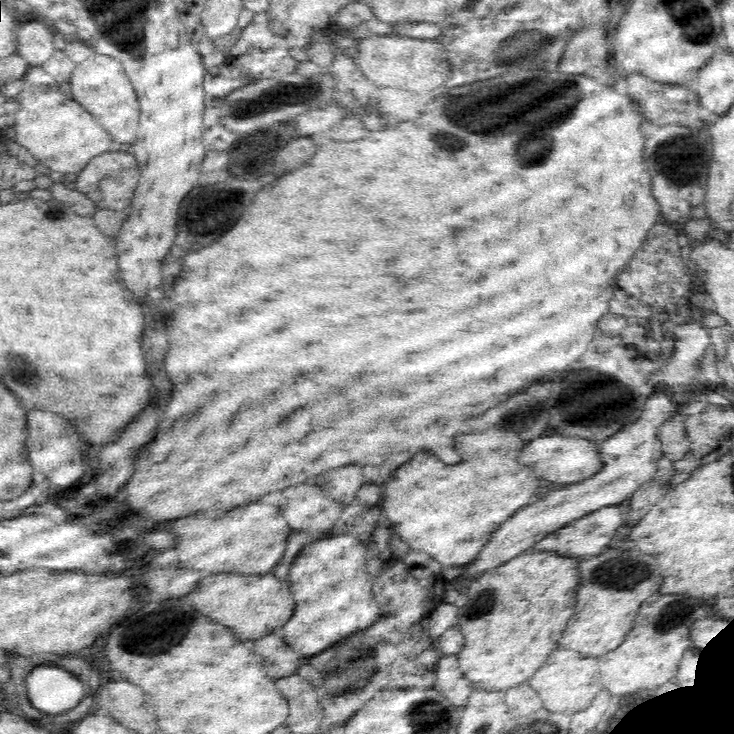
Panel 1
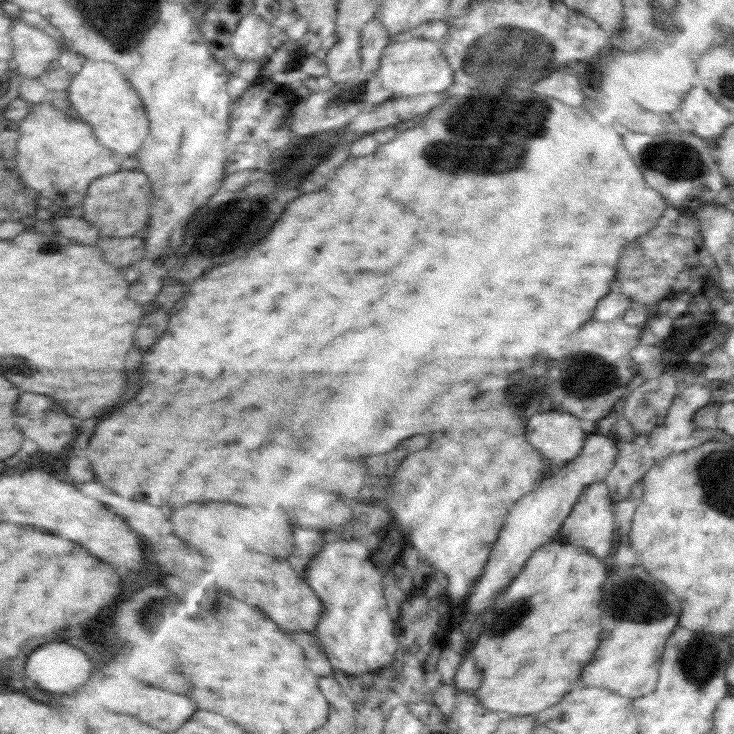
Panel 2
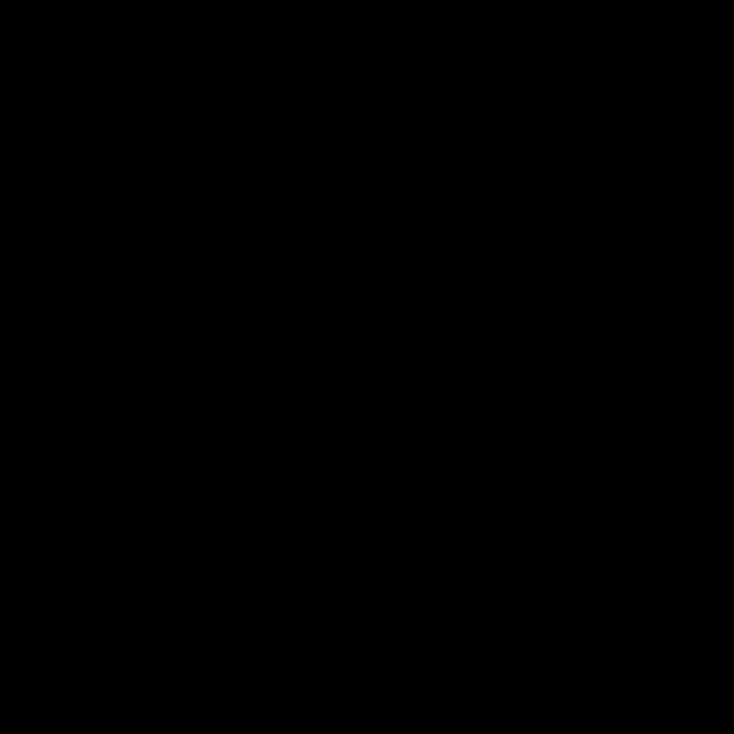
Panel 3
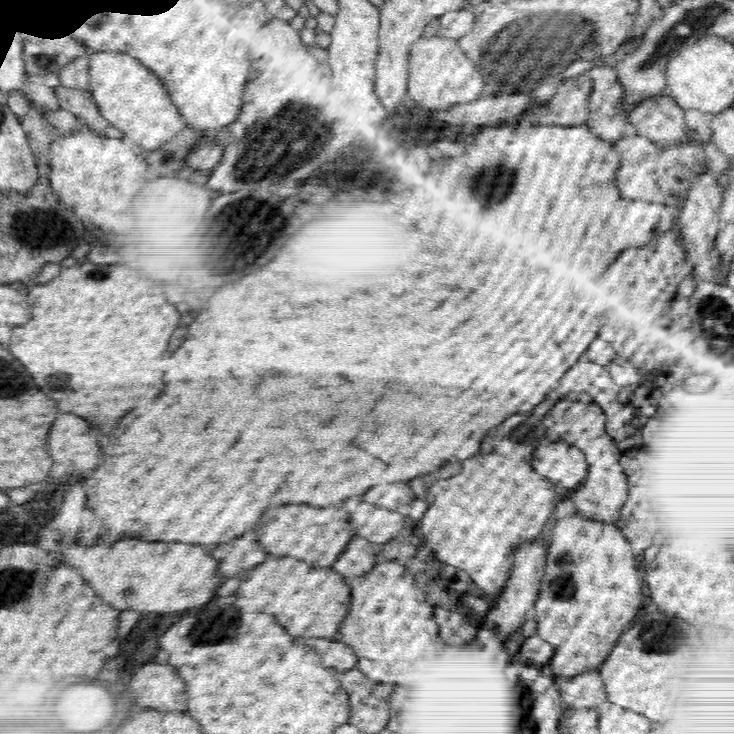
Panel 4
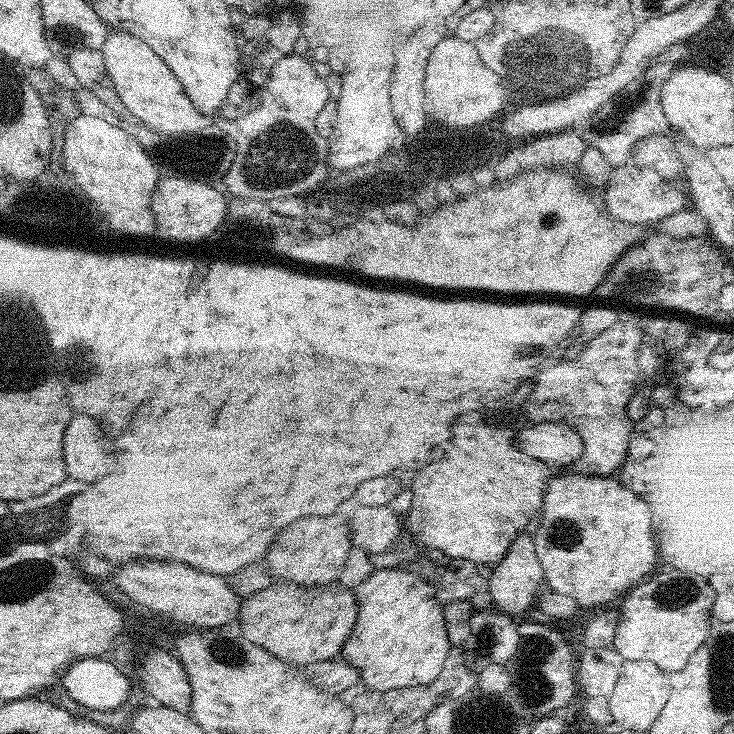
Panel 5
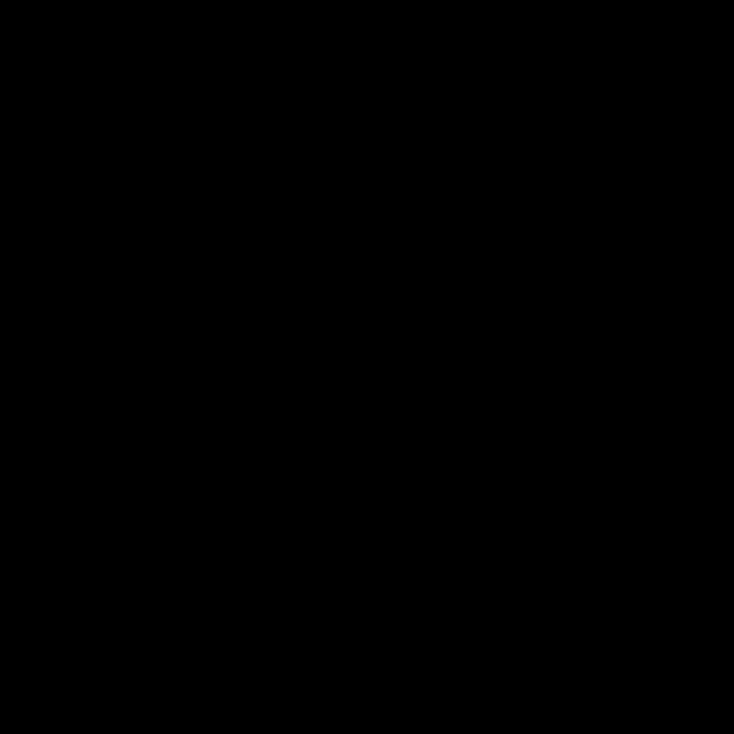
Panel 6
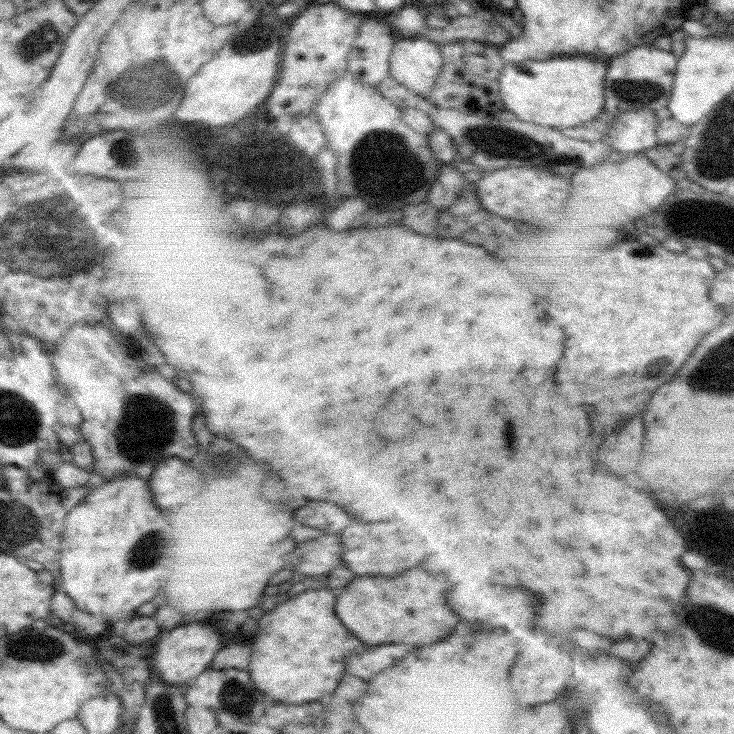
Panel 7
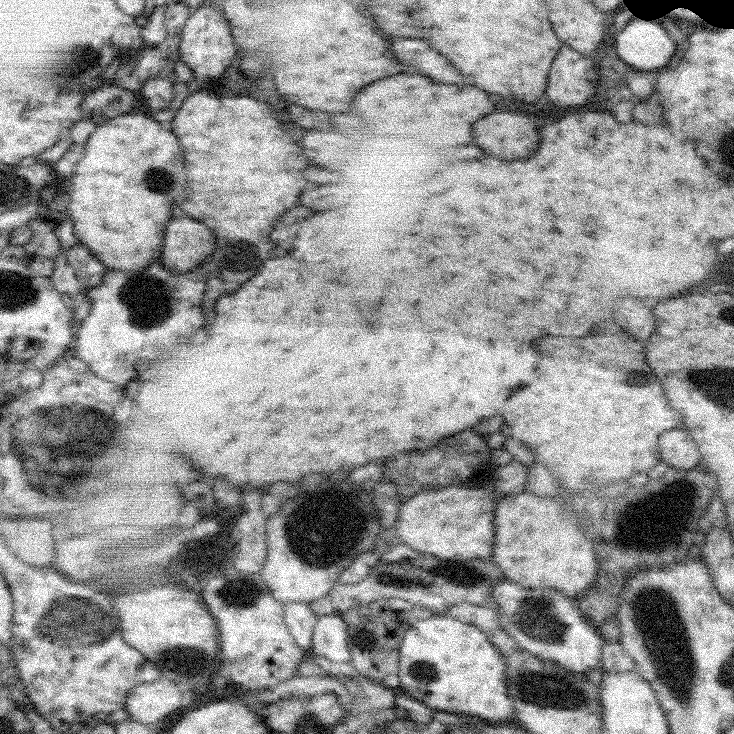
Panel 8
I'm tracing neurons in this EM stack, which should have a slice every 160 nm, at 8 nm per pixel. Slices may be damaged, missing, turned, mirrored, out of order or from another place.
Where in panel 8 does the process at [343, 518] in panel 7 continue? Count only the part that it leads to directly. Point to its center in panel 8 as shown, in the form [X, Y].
[333, 196]

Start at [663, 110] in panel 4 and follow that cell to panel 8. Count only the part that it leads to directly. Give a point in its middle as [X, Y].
[30, 539]

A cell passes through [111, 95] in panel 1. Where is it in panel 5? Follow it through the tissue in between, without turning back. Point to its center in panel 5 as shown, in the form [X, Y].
[141, 80]

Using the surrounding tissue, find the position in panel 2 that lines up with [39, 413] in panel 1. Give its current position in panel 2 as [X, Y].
[17, 391]

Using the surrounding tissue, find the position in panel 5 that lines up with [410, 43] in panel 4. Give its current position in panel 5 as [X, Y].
[415, 51]

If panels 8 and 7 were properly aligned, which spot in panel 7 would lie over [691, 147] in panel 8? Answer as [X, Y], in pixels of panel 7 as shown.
[671, 646]

